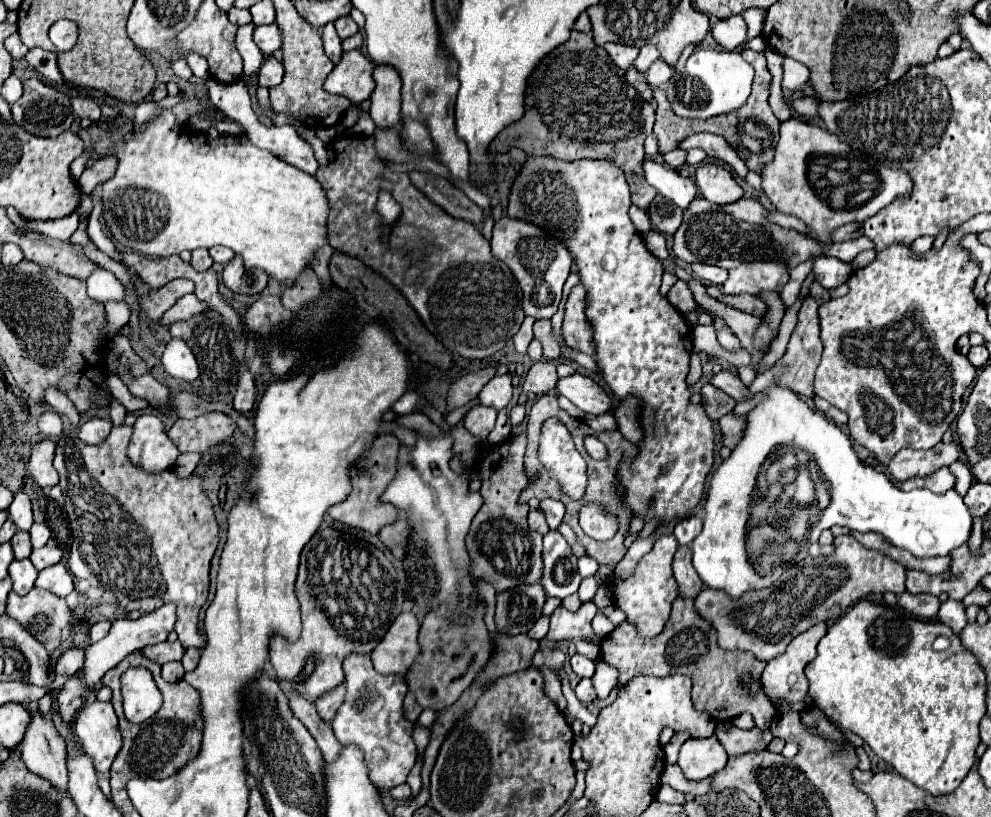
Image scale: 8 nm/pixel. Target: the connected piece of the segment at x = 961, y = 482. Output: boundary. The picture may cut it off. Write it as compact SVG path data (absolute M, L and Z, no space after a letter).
M957 460L957 462L953 462L951 466L951 472L955 474L955 478L957 478L957 484L955 484L955 490L963 496L967 490L969 490L969 486L971 486L971 480L973 480L973 474L971 474L971 470L969 470L969 466L967 464L963 464L961 460Z

